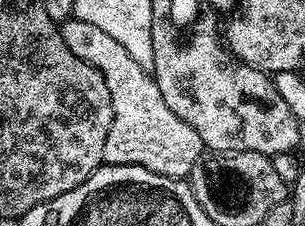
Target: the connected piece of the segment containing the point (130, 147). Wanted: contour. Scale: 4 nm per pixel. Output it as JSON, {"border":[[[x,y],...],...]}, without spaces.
{"border":[[[72,16],[59,26],[59,31],[65,44],[69,44],[69,52],[73,52],[73,56],[81,56],[85,64],[93,64],[97,72],[105,76],[105,85],[108,86],[109,96],[113,100],[113,124],[105,140],[104,163],[108,166],[140,166],[161,176],[186,179],[204,153],[205,147],[197,132],[193,132],[193,128],[189,128],[189,124],[182,122],[169,108],[169,104],[165,104],[161,88],[157,88],[154,77],[143,70],[141,64],[137,64],[137,60],[133,60],[133,56],[129,56],[129,52],[125,52],[125,48],[117,44],[117,40],[113,40],[113,36],[108,36],[102,28],[97,28],[97,24],[89,24],[89,20]]]}

